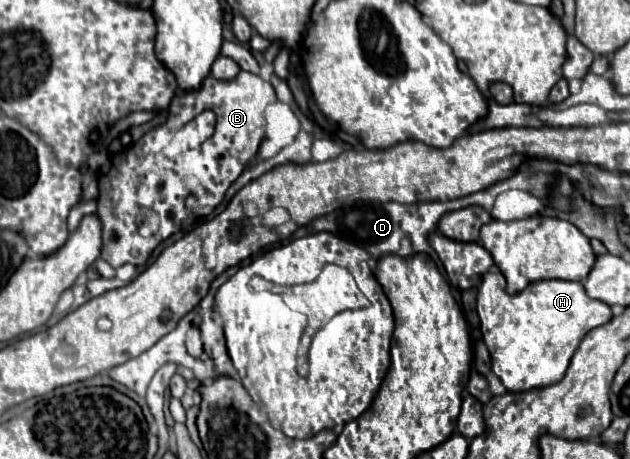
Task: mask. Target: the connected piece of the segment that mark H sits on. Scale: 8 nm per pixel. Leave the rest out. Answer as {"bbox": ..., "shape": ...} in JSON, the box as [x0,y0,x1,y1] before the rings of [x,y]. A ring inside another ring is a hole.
{"bbox":[476,268,612,392],"shape":[[[496,268],[482,276],[476,309],[484,344],[492,356],[492,370],[510,392],[544,388],[562,380],[580,340],[594,328],[612,320],[608,304],[586,296],[580,282],[540,280],[520,294],[506,294],[506,282]]]}

